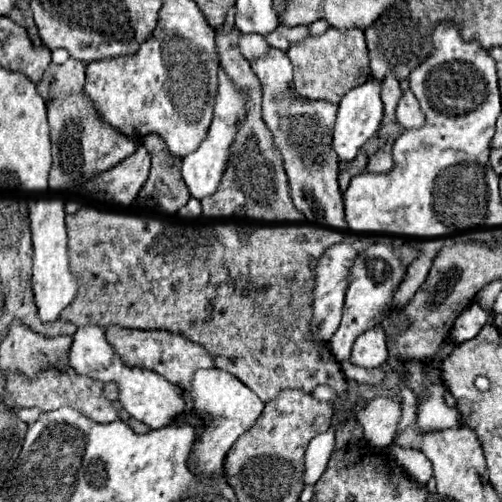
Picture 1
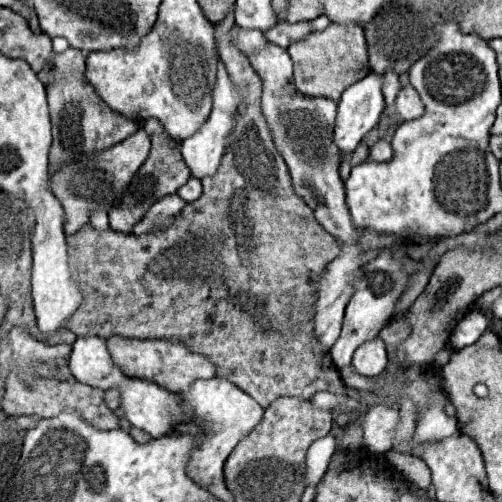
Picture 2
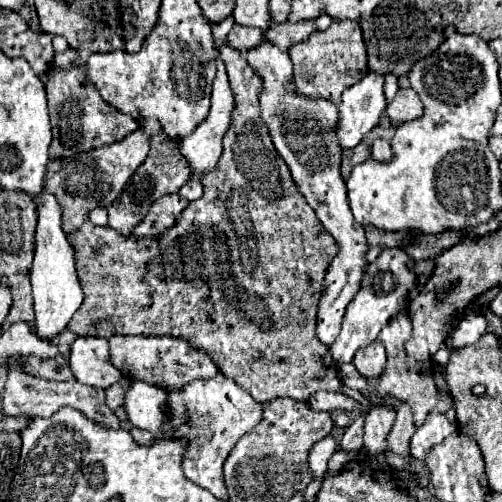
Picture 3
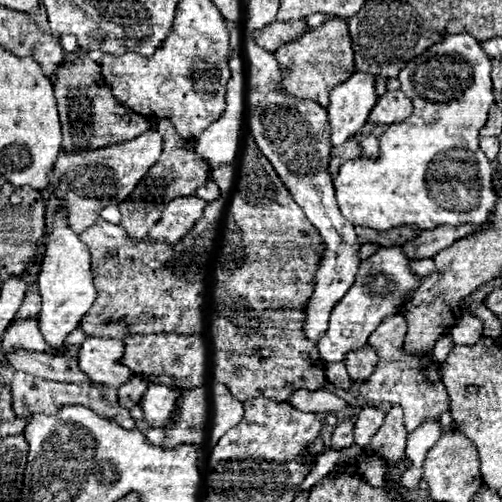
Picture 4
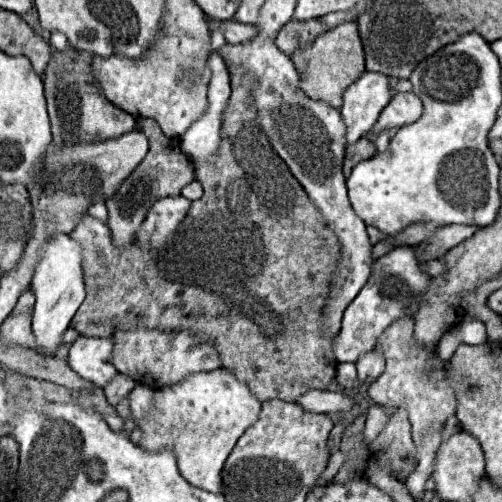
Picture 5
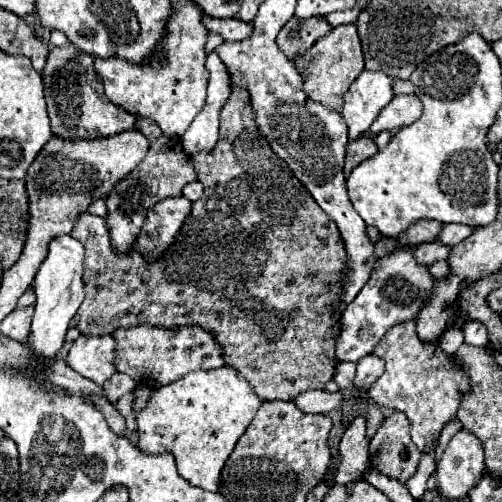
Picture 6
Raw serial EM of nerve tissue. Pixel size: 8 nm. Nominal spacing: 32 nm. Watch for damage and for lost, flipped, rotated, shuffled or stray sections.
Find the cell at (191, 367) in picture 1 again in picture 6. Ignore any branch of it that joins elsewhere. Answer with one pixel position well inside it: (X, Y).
(155, 357)

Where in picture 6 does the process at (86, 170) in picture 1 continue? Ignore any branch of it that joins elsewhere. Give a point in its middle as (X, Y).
(75, 99)

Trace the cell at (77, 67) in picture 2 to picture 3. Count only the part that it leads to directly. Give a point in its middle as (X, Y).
(71, 56)

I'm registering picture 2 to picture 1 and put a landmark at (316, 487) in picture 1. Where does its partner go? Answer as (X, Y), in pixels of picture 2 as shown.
(316, 490)

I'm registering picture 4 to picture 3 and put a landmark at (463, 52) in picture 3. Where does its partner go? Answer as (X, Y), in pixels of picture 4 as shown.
(454, 52)

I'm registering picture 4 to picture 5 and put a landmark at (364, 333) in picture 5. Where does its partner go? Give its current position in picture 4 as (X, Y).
(354, 333)

